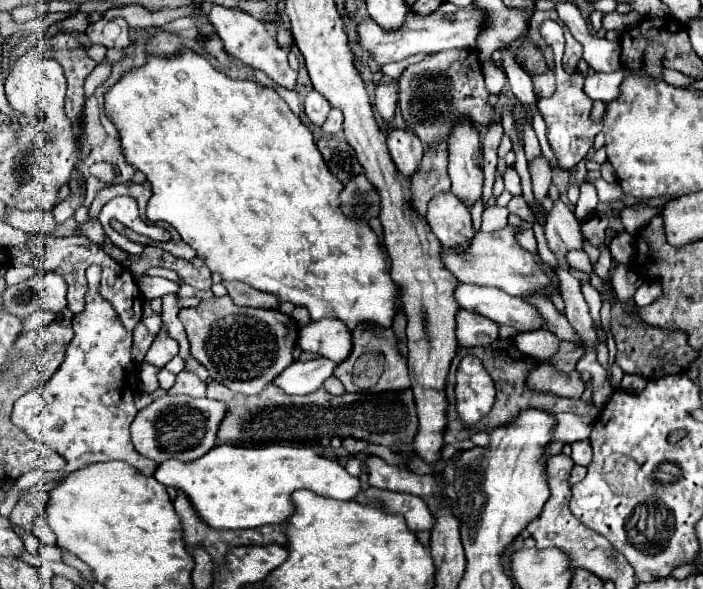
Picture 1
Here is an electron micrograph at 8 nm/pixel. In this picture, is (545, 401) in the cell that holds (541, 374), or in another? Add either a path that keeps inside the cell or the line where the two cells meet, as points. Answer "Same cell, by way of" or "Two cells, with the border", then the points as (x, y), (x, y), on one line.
Two cells, with the border (537, 362), (537, 365), (530, 369), (530, 372), (527, 374), (525, 386), (528, 386), (528, 389), (551, 393), (563, 398), (580, 398)

